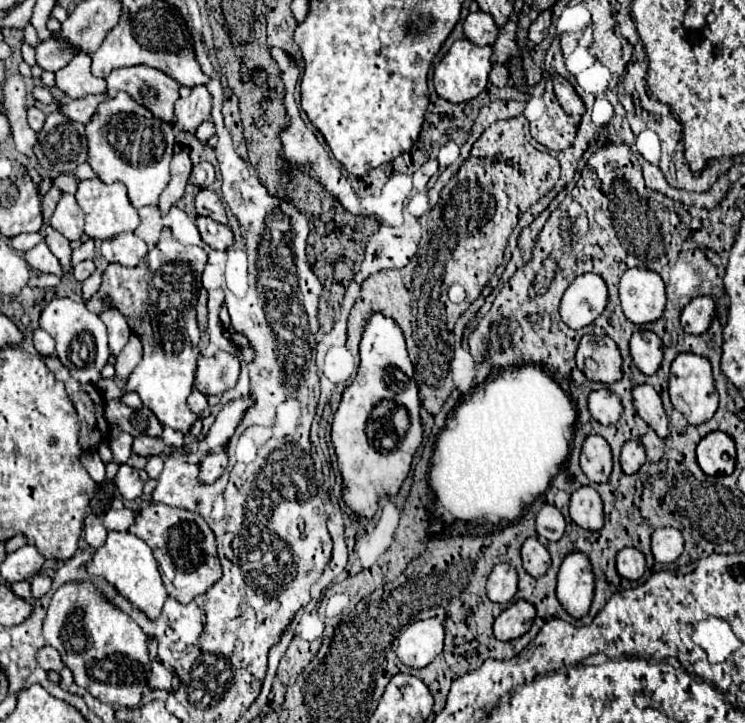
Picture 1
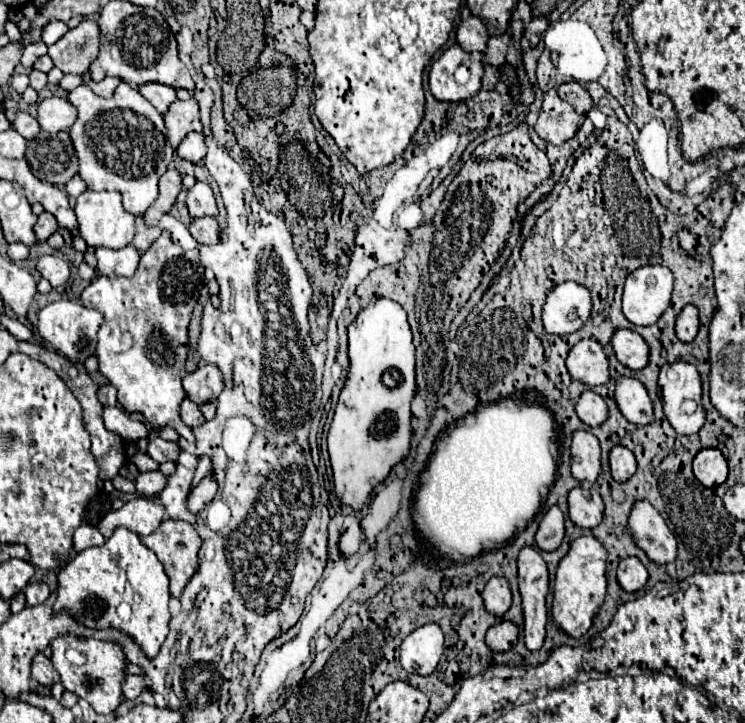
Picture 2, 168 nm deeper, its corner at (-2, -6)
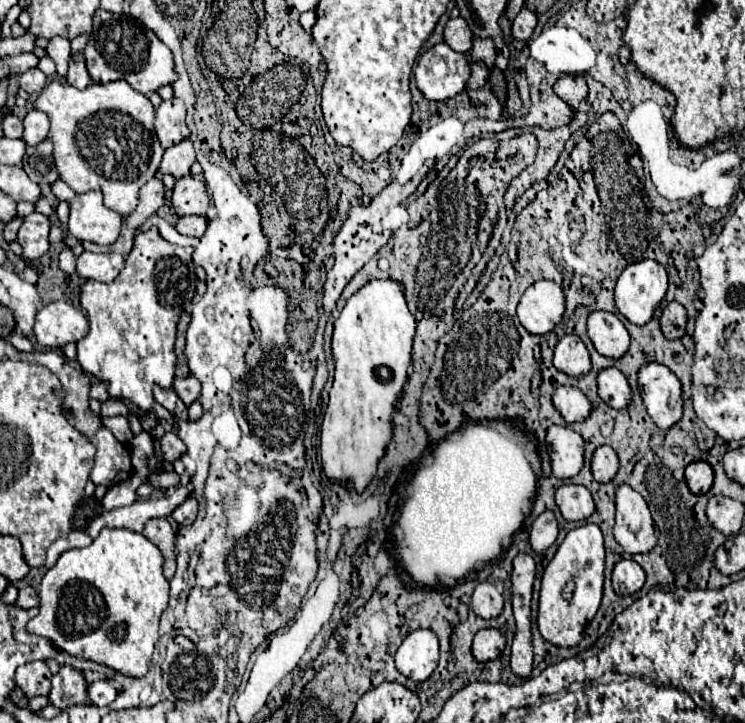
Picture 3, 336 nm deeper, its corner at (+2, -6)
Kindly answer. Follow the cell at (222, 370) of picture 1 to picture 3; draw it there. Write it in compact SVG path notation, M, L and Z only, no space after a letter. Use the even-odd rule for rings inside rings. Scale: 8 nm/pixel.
M186 377L186 379L174 379L174 383L172 383L172 389L176 391L176 395L186 403L186 405L190 405L190 403L194 403L198 397L200 397L200 383L198 383L198 379L196 377Z

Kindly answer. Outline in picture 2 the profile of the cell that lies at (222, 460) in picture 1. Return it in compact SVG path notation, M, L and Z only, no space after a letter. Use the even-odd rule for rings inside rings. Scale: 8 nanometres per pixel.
M210 473L210 475L206 475L206 477L190 491L190 497L188 497L188 509L190 509L192 513L200 511L206 503L210 503L210 501L214 499L216 491L218 491L218 483L216 483L214 475Z

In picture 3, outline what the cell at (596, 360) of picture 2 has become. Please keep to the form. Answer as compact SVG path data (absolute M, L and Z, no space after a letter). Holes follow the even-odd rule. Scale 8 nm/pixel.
M564 335L554 347L554 367L570 377L582 377L590 371L590 355L578 335Z

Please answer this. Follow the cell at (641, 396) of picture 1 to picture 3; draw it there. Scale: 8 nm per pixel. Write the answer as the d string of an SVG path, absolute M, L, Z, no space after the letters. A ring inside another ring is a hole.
M606 367L598 373L598 395L614 409L624 409L632 399L630 385L616 367Z

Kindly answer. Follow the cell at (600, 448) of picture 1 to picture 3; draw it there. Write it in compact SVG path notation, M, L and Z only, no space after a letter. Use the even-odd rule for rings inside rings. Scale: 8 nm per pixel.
M550 425L546 429L546 445L550 449L552 475L556 475L556 479L570 479L578 475L584 465L584 441L576 431Z

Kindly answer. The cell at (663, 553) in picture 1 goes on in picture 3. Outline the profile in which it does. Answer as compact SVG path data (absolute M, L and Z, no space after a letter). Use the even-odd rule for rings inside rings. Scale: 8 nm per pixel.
M626 483L616 487L614 539L630 555L648 553L658 541L654 531L654 521L646 501L638 491L628 487ZM620 519L626 519L626 521L620 525Z

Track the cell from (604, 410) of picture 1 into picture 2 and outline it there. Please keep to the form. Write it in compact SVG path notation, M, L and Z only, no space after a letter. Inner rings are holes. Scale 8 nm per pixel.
M584 391L582 397L578 399L576 405L576 413L578 417L590 425L590 427L600 427L606 419L608 419L608 405L606 401L594 393L594 391Z

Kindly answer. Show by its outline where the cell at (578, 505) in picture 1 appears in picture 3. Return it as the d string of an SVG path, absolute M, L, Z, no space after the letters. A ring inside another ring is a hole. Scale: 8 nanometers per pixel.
M562 485L556 491L556 505L566 521L584 521L594 513L594 501L584 485Z

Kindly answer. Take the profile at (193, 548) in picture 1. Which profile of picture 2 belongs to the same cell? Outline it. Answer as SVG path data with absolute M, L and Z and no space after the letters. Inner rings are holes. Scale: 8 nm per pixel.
M164 519L154 533L148 537L142 537L142 543L156 553L160 563L166 569L166 575L170 579L170 593L174 599L180 599L184 587L188 585L188 579L196 573L198 567L198 551L200 551L200 535L188 521L176 521L176 519Z

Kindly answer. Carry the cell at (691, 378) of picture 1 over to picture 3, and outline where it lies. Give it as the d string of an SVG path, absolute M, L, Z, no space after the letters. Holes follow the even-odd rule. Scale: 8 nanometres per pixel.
M660 363L640 367L638 387L648 415L660 429L670 429L682 417L682 385L668 367Z

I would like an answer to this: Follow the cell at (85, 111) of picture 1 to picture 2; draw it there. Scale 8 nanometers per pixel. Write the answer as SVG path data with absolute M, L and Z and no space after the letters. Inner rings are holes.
M50 97L40 101L38 105L38 123L42 131L48 133L58 133L58 131L68 131L72 123L76 121L76 107L68 103L64 97Z

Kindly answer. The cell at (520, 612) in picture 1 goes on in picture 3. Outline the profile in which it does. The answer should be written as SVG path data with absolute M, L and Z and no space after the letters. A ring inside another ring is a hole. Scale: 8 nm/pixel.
M482 629L476 633L474 643L472 643L472 655L476 661L486 663L496 659L506 645L504 635L498 629Z

